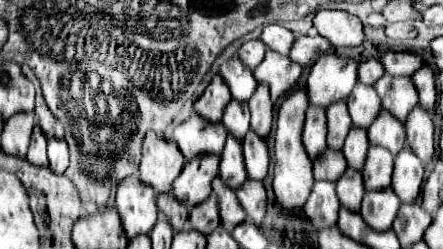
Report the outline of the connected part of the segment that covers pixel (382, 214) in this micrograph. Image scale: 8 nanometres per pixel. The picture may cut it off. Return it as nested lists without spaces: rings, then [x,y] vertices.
[[[391,187],[383,191],[369,191],[363,197],[359,215],[365,219],[365,223],[373,231],[387,231],[391,229],[391,223],[399,211],[399,199],[395,199],[395,193]]]

